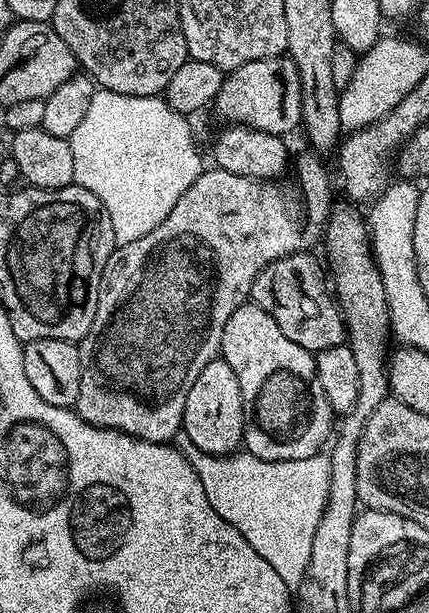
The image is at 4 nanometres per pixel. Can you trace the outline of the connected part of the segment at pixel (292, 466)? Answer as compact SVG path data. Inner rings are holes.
M187 436L179 441L181 454L188 459L191 467L207 491L211 507L275 567L283 583L297 586L307 571L311 559L311 542L315 539L315 527L323 519L323 511L329 498L331 463L324 452L307 459L290 461L268 461L259 459L247 451L238 451L223 457L204 453Z

